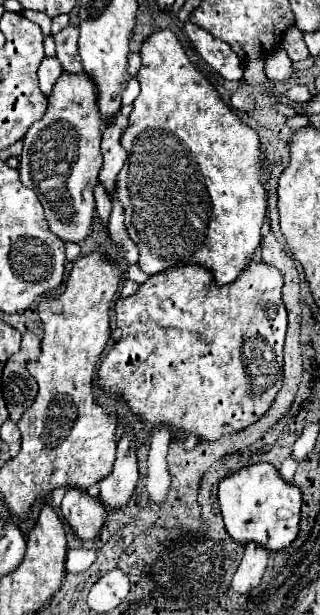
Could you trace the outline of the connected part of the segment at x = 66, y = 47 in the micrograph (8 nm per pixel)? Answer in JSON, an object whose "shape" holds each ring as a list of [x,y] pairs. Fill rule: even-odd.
{"shape":[[[68,25],[58,35],[54,35],[54,43],[56,43],[56,57],[60,59],[62,69],[66,73],[80,73],[82,71],[82,63],[80,63],[80,57],[76,53],[78,27]]]}

